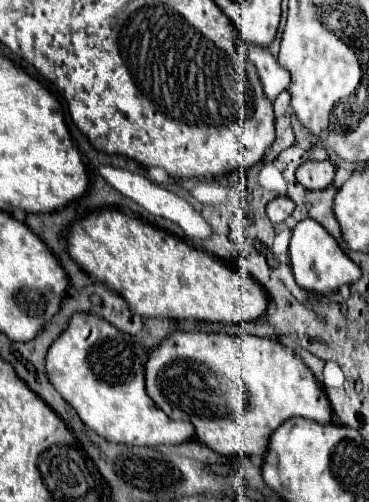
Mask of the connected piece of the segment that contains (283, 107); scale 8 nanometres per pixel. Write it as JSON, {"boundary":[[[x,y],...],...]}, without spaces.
{"boundary":[[[285,90],[283,94],[279,94],[277,102],[273,102],[273,108],[275,108],[275,118],[283,118],[289,110],[291,110],[291,104],[289,104],[289,92]]]}

